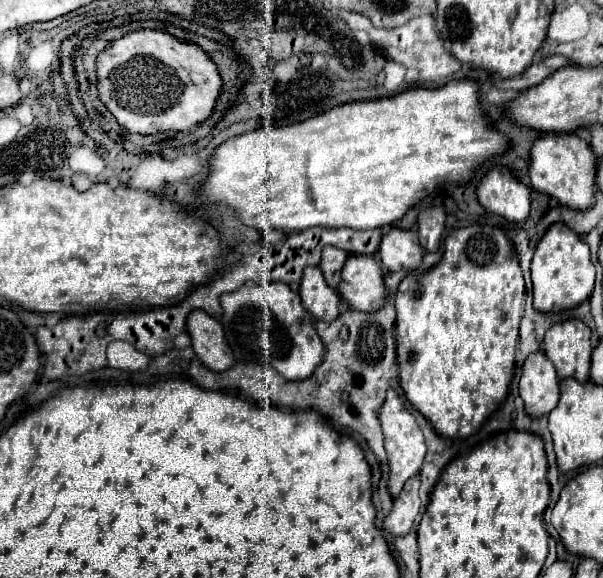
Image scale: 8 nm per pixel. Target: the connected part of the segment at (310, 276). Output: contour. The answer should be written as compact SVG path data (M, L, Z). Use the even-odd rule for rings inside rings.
M307 268L301 280L301 302L307 312L317 320L333 322L339 316L341 296L325 282L325 276L319 268Z

